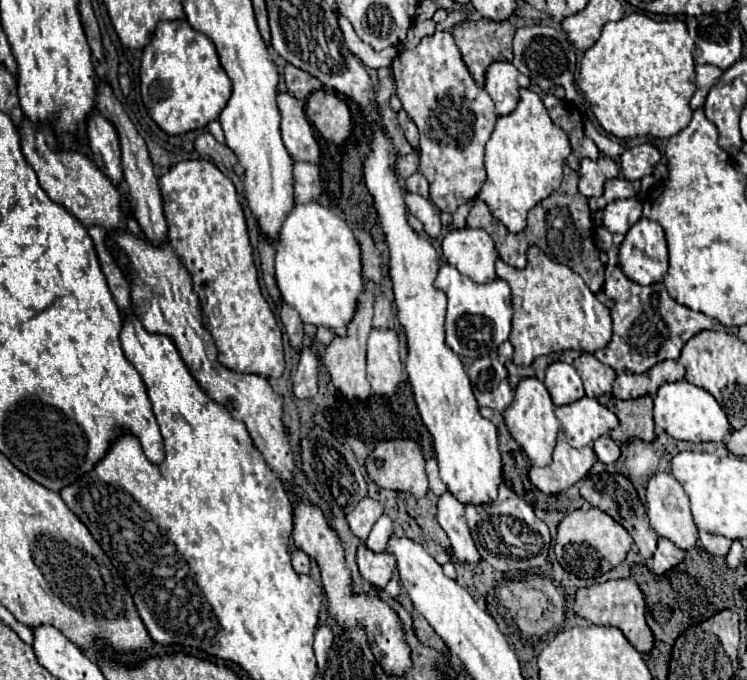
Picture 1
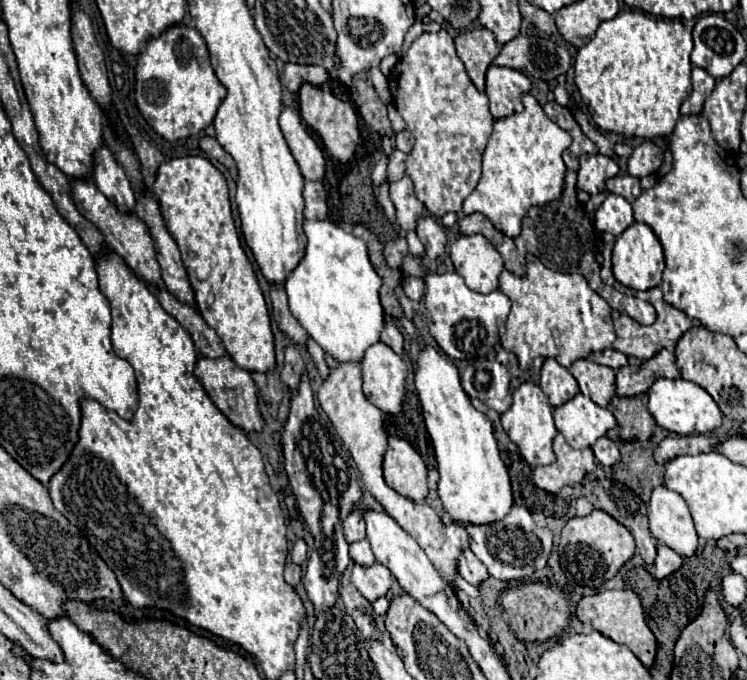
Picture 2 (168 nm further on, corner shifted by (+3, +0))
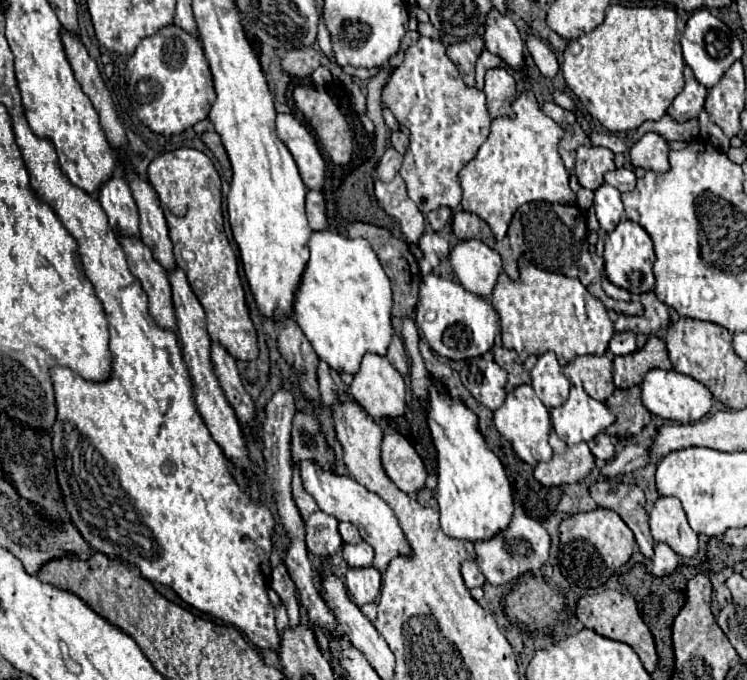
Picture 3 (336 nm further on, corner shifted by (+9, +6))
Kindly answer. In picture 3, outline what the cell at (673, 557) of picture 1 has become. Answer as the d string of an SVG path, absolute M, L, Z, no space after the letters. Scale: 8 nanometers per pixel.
M657 543L655 545L655 557L653 557L653 569L651 573L657 577L669 575L675 571L675 567L679 565L679 555L665 543Z

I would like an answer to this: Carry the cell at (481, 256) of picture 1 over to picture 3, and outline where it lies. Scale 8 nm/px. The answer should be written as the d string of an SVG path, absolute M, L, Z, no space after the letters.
M469 239L451 249L451 269L465 289L487 297L501 273L501 257L483 241Z

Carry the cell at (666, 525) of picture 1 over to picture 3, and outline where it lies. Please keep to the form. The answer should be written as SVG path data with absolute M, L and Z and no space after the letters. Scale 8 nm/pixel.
M659 497L649 513L651 533L655 541L667 543L681 557L695 557L699 551L699 537L689 527L683 505L677 497Z

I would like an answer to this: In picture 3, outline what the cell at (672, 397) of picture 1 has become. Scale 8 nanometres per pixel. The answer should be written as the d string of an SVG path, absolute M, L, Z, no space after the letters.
M651 369L643 383L641 383L641 397L643 397L643 405L653 413L659 415L661 419L671 419L671 421L679 421L679 423L691 423L691 421L699 421L701 417L705 417L711 411L713 405L713 395L711 391L701 385L699 381L695 381L689 375L677 373L677 371L663 371L663 369Z

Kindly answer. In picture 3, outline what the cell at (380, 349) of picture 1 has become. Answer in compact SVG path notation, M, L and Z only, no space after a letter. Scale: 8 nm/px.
M367 353L363 357L359 373L353 377L353 383L349 387L353 399L373 417L401 417L405 413L405 381L403 377L393 369L393 365L387 361L387 357L379 357L373 353Z

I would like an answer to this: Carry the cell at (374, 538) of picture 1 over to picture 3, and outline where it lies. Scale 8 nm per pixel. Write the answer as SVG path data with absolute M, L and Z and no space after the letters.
M365 541L357 545L343 545L343 559L349 567L371 567L373 565L373 547Z

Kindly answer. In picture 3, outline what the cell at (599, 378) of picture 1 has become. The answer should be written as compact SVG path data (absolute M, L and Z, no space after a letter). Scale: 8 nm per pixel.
M583 355L573 361L573 369L581 375L583 389L597 401L605 401L613 391L613 363L607 355Z

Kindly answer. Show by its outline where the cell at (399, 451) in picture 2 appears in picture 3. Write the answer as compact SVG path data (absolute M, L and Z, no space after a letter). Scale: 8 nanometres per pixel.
M401 433L383 437L381 459L387 475L395 481L401 491L415 493L425 487L425 465L413 445Z

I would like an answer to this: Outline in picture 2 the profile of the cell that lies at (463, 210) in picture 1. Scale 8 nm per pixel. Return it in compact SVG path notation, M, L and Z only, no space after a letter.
M529 93L521 95L521 101L525 105L525 109L521 113L513 113L509 117L495 121L493 133L483 151L483 175L481 175L475 191L463 203L465 215L471 215L475 211L483 213L507 237L517 237L521 233L521 219L533 205L545 205L561 195L563 177L567 171L561 155L571 145L571 137L567 135L567 131L563 131L559 125L555 125L551 119L547 119L547 115L543 113L541 105L537 103L537 99L533 95L529 95Z

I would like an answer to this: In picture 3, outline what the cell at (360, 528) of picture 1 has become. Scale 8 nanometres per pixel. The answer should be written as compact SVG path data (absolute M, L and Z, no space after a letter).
M339 523L339 533L341 533L345 543L361 543L363 541L357 527L351 523Z

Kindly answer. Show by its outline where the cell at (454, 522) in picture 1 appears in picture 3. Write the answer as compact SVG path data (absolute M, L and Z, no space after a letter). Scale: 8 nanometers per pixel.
M465 561L463 567L461 567L461 575L463 575L463 581L469 589L475 589L475 587L483 587L485 583L485 577L483 573L479 571L477 563L475 561Z

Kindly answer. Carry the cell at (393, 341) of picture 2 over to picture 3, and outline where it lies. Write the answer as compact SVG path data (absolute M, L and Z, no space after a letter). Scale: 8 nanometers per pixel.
M399 335L393 337L393 343L387 351L387 359L389 363L401 373L401 375L407 375L409 371L409 365L407 365L407 353L405 353L405 347L403 347L403 341L399 339Z

